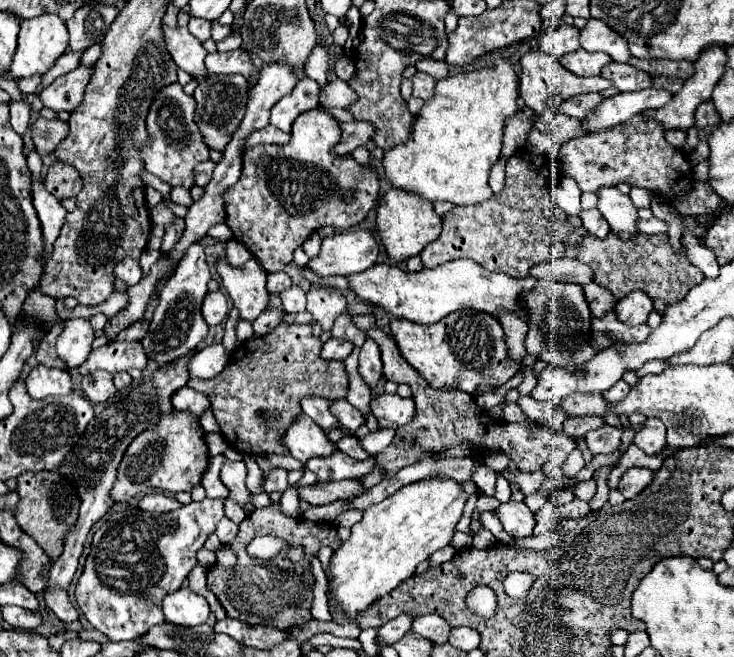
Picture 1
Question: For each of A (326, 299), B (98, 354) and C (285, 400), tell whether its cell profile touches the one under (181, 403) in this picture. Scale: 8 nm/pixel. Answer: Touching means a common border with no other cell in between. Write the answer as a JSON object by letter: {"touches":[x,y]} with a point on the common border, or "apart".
{"A":"apart","B":"apart","C":{"touches":[200,393]}}

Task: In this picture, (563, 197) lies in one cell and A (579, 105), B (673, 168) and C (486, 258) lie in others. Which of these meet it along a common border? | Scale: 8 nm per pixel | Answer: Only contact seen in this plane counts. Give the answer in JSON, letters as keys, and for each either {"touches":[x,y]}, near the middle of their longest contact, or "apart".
{"A":"apart","B":{"touches":[575,181]},"C":{"touches":[553,199]}}

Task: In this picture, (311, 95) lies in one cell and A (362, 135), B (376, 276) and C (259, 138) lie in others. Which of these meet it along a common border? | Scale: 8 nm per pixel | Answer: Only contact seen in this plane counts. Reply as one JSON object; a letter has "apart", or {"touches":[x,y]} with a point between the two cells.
{"A":"apart","B":"apart","C":{"touches":[279,128]}}

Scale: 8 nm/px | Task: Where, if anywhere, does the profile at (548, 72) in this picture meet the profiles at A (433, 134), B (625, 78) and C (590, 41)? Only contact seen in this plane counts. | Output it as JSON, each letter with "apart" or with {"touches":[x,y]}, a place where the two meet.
{"A":{"touches":[518,82]},"B":{"touches":[607,78]},"C":"apart"}

